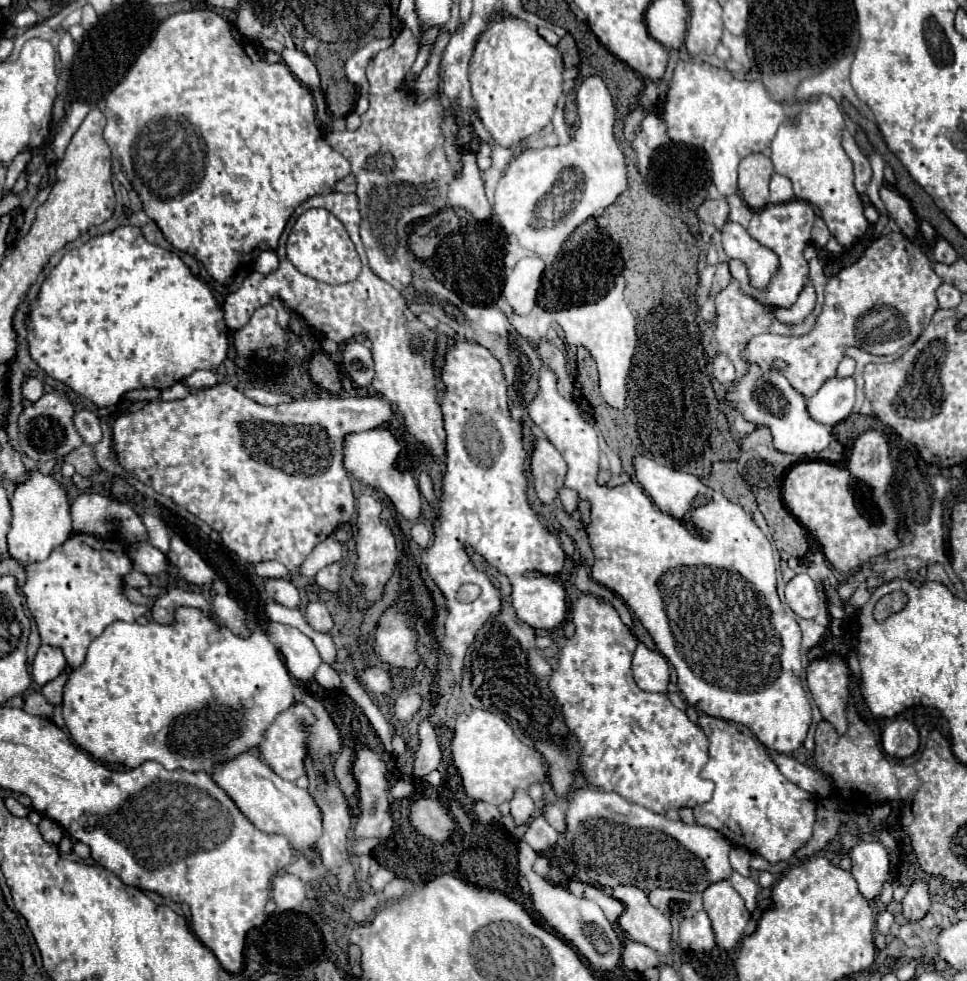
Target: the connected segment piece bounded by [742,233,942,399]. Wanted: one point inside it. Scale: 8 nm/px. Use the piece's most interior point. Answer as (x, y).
(883, 302)

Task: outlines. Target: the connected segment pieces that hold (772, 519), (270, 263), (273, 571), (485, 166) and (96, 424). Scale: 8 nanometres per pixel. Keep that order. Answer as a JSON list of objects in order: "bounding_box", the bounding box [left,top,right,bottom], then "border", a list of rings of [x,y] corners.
[{"bounding_box":[738,427,808,561],"border":[[[756,427],[750,435],[746,435],[742,439],[742,457],[738,459],[738,473],[744,477],[744,481],[748,483],[748,487],[754,491],[756,501],[758,501],[758,509],[762,511],[768,527],[772,529],[774,535],[774,543],[778,547],[780,559],[788,561],[790,557],[804,557],[808,551],[808,541],[806,541],[806,529],[798,523],[798,519],[788,513],[788,509],[782,503],[782,481],[784,481],[784,473],[788,471],[788,467],[792,467],[798,457],[792,455],[784,455],[778,449],[774,449],[772,445],[772,437],[770,437],[770,429]]]},{"bounding_box":[254,251,278,273],"border":[[[262,251],[254,269],[258,273],[274,273],[274,269],[278,269],[278,255],[274,251]]]},{"bounding_box":[258,561,288,579],"border":[[[264,561],[264,563],[258,565],[258,575],[266,577],[266,579],[268,577],[274,577],[274,579],[282,577],[282,579],[286,579],[288,577],[288,569],[286,569],[286,565],[282,565],[278,561]]]},{"bounding_box":[476,143,492,171],"border":[[[482,143],[482,147],[478,149],[476,159],[478,159],[478,167],[480,167],[480,171],[488,171],[488,169],[490,169],[492,161],[490,161],[490,145],[488,145],[488,143]]]},{"bounding_box":[74,409,102,443],"border":[[[76,409],[74,411],[74,427],[76,431],[80,433],[80,437],[86,441],[86,443],[98,443],[100,437],[102,437],[102,431],[100,431],[100,419],[90,413],[88,409]]]}]

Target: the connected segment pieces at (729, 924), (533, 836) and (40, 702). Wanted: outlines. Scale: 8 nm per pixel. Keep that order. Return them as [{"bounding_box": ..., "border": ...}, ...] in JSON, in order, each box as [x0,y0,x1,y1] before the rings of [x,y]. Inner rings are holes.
[{"bounding_box":[702,881,750,951],"border":[[[716,881],[704,889],[702,897],[704,911],[712,921],[718,947],[726,951],[734,949],[750,921],[750,913],[740,893],[732,887],[730,881]]]},{"bounding_box":[526,815,558,853],"border":[[[542,815],[534,817],[526,831],[526,843],[536,853],[544,853],[544,851],[552,849],[556,845],[556,841],[558,841],[558,833],[548,825],[548,821]]]},{"bounding_box":[24,691,54,719],"border":[[[32,691],[32,693],[26,695],[26,699],[24,699],[24,711],[32,713],[32,715],[50,719],[50,717],[52,717],[52,709],[54,709],[54,705],[52,705],[40,691]]]}]

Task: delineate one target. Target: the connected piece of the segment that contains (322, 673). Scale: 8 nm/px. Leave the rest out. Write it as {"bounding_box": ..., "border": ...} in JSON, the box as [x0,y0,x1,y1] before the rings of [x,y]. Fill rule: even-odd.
{"bounding_box":[316,663,340,689],"border":[[[322,663],[320,669],[316,671],[316,681],[318,681],[322,687],[326,687],[326,689],[338,689],[338,687],[340,687],[340,677],[338,677],[338,673],[336,673],[330,665],[326,665],[326,663]]]}

